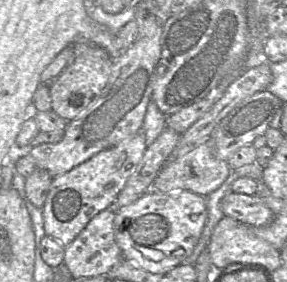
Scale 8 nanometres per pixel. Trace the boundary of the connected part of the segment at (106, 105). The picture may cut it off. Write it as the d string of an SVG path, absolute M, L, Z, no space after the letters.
M162 24L152 35L136 39L121 56L114 59L110 79L103 93L77 118L67 123L63 139L58 143L42 144L30 149L37 168L45 169L55 178L95 154L113 147L142 132L149 101L152 99L155 68L161 56Z

